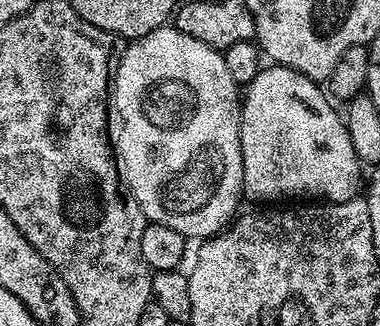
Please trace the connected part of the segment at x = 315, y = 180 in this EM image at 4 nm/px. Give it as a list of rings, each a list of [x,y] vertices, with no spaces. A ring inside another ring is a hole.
[[[276,65],[262,66],[261,72],[247,84],[243,91],[241,101],[241,152],[243,153],[243,185],[241,186],[244,198],[254,199],[254,204],[269,205],[272,199],[285,199],[281,201],[324,201],[327,203],[342,203],[358,198],[360,189],[363,187],[363,175],[361,170],[363,164],[355,153],[355,145],[351,145],[351,133],[347,133],[342,112],[332,107],[330,96],[324,90],[321,91],[314,80],[307,78],[303,73],[299,73],[290,67],[278,67]]]

